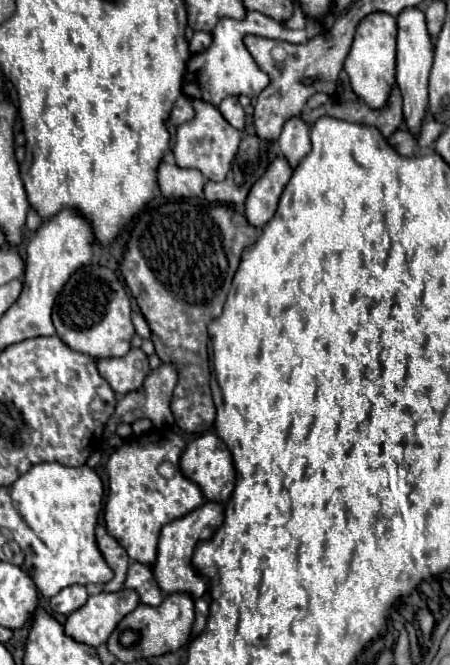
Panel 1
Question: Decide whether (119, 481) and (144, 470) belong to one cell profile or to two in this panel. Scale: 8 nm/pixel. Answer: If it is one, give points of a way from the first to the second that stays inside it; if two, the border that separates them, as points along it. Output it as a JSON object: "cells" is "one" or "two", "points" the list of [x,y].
{"cells":"one","points":[[131,473]]}

